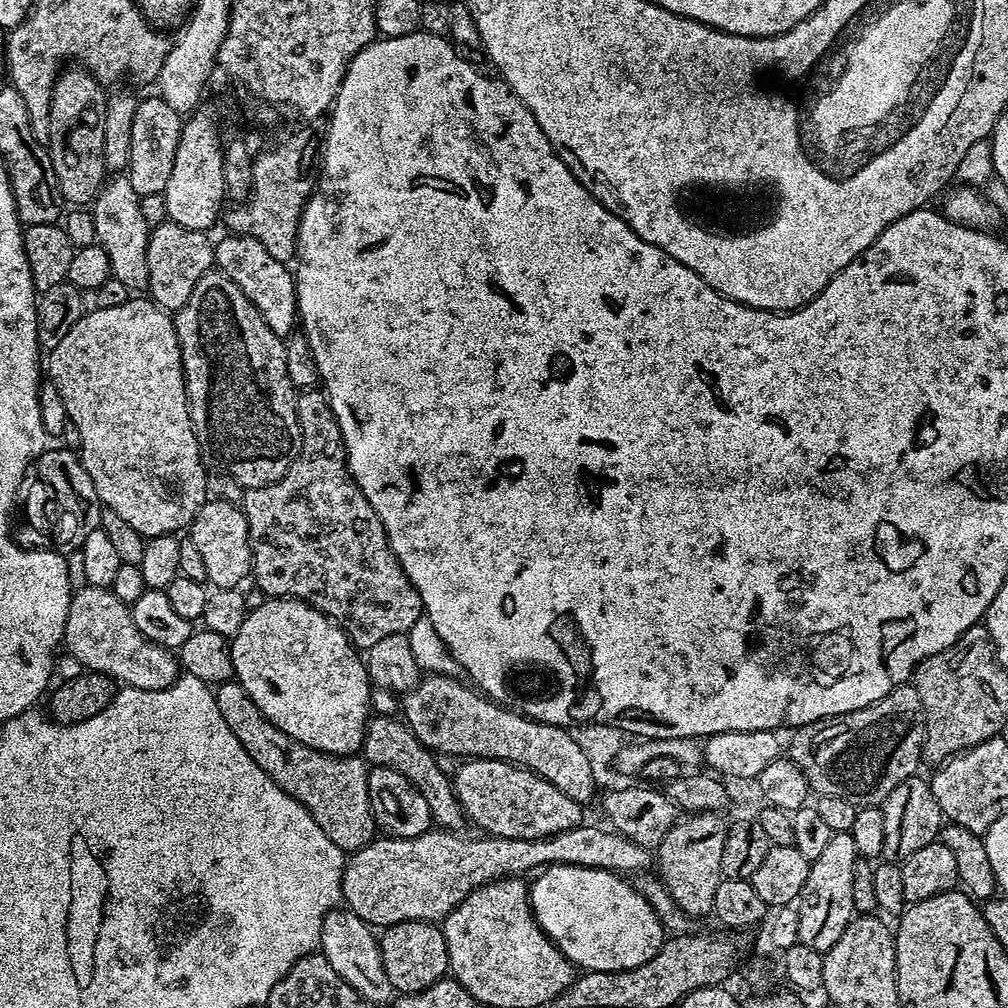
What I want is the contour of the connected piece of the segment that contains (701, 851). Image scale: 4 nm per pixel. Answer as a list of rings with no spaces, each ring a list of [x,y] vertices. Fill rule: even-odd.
[[[701,812],[689,815],[673,824],[670,831],[664,835],[660,844],[656,846],[656,866],[660,876],[664,880],[663,887],[666,887],[675,901],[685,913],[693,918],[699,918],[705,914],[709,915],[714,902],[714,893],[720,881],[722,850],[725,849],[725,838],[727,836],[727,821],[715,812]]]

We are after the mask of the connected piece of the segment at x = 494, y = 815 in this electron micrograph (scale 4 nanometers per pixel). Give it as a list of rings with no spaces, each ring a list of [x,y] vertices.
[[[468,758],[463,761],[464,765],[454,772],[454,791],[464,808],[465,817],[477,824],[481,833],[489,836],[505,836],[515,840],[538,840],[541,836],[559,837],[560,832],[571,833],[572,829],[580,827],[581,805],[573,797],[562,794],[558,786],[554,786],[546,778],[532,772],[528,768],[506,760],[482,760]]]

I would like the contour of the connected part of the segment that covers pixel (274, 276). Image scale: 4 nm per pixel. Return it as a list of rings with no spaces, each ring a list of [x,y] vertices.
[[[228,234],[225,237],[225,240],[217,239],[214,244],[215,267],[224,272],[226,278],[230,278],[230,282],[234,282],[234,286],[238,286],[238,290],[242,290],[242,294],[246,294],[246,298],[250,298],[250,302],[258,310],[258,314],[262,314],[266,326],[270,326],[270,330],[274,330],[274,334],[278,334],[281,338],[293,335],[298,328],[296,277],[293,269],[288,264],[278,262],[278,258],[273,258],[266,251],[266,246],[262,246],[262,242],[258,242],[258,238],[235,234]]]

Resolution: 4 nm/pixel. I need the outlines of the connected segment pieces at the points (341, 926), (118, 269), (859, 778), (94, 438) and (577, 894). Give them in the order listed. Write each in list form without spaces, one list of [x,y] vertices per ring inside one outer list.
[[[347,910],[328,912],[322,922],[318,948],[341,978],[345,979],[369,1005],[391,1005],[394,989],[390,978],[386,978],[386,966],[382,966],[380,942],[377,933],[365,920]]]
[[[116,174],[105,183],[100,193],[90,205],[94,218],[96,243],[106,250],[110,257],[110,270],[118,282],[125,284],[130,290],[147,289],[148,267],[146,266],[146,250],[148,249],[148,233],[150,226],[146,218],[142,218],[140,196],[130,186],[127,175]]]
[[[909,682],[899,684],[890,694],[862,710],[847,712],[841,716],[828,716],[825,720],[815,720],[799,725],[792,741],[787,741],[786,752],[806,774],[809,789],[816,796],[846,798],[857,806],[880,806],[899,783],[917,775],[916,767],[924,752],[924,707],[916,685]]]
[[[130,298],[126,302],[122,302],[122,306],[93,307],[91,310],[85,311],[84,316],[78,318],[78,322],[74,322],[74,326],[70,326],[66,338],[62,338],[62,342],[58,342],[58,346],[54,346],[47,353],[46,376],[56,387],[58,394],[62,394],[62,406],[66,410],[69,421],[78,426],[80,431],[78,455],[84,464],[86,474],[90,474],[90,478],[94,482],[94,490],[98,490],[101,505],[116,511],[122,518],[126,518],[126,522],[130,522],[130,526],[134,526],[134,530],[138,530],[138,534],[147,538],[149,536],[170,536],[183,533],[183,528],[185,531],[196,519],[200,508],[209,499],[209,494],[206,486],[208,472],[206,467],[204,468],[205,457],[202,455],[202,449],[196,437],[196,431],[192,428],[192,419],[188,413],[184,367],[180,357],[180,343],[173,317],[164,309],[159,308],[155,300],[143,299]]]
[[[556,862],[551,866],[545,867],[539,873],[541,875],[536,881],[531,881],[530,895],[532,897],[532,913],[536,916],[536,921],[542,926],[542,930],[550,939],[558,946],[558,950],[571,962],[573,966],[580,970],[587,971],[626,971],[642,966],[644,962],[648,962],[650,958],[654,958],[658,954],[659,948],[664,944],[666,933],[664,927],[660,925],[660,920],[656,917],[656,908],[648,905],[648,900],[636,888],[631,888],[627,884],[629,882],[625,877],[616,875],[615,872],[607,872],[601,868],[583,868],[571,862]]]

